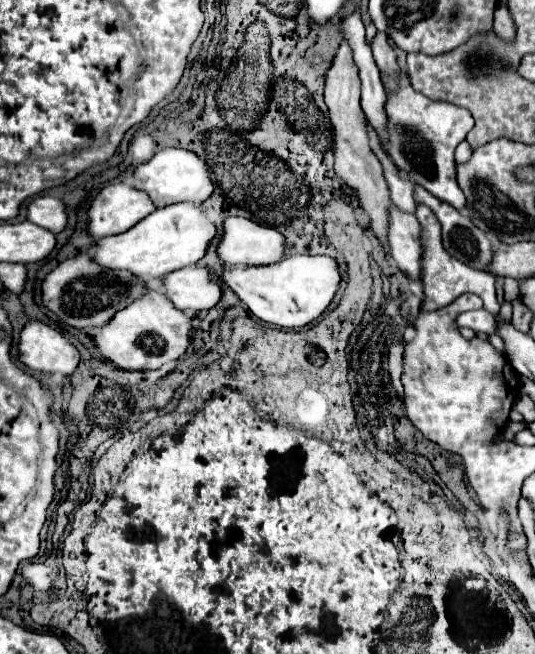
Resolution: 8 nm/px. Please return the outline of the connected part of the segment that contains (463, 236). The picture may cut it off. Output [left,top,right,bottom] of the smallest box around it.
[414,186,492,270]

